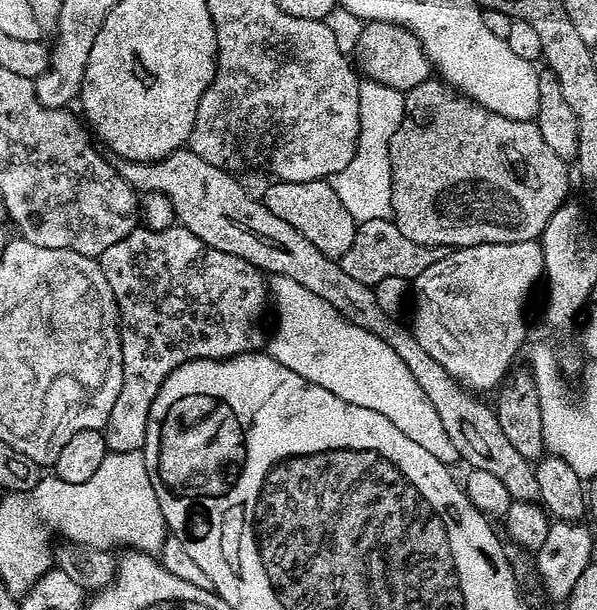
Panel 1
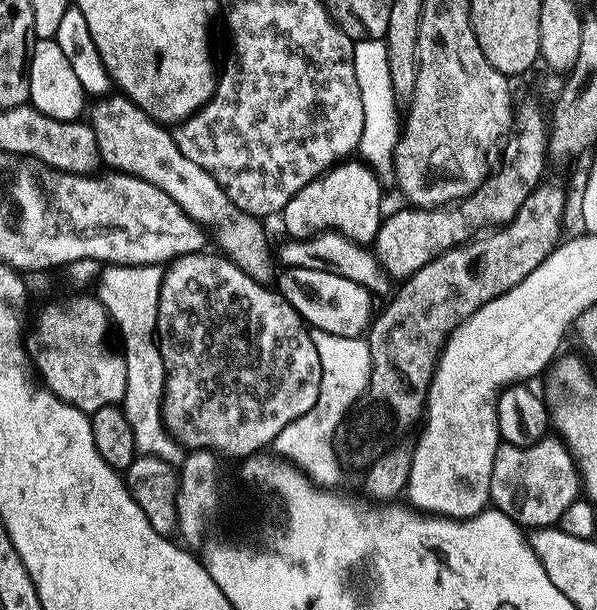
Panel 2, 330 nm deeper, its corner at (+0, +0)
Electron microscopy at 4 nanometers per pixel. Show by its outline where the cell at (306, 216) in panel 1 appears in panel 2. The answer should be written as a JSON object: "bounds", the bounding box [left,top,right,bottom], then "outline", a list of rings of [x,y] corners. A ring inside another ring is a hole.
{"bounds":[282,158,382,245],"outline":[[[352,158],[328,169],[317,180],[311,180],[290,202],[286,202],[282,213],[284,228],[292,238],[311,238],[322,232],[339,232],[355,244],[371,245],[380,228],[380,192],[382,185],[367,164]]]}

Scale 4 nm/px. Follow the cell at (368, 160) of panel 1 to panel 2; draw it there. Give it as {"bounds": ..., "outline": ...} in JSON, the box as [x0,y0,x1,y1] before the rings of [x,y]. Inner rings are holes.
{"bounds":[354,39,402,186],"outline":[[[357,39],[354,43],[354,78],[358,78],[358,90],[362,94],[362,138],[358,156],[375,174],[382,186],[396,183],[394,150],[400,137],[402,112],[396,109],[398,97],[390,76],[390,58],[383,40]]]}

